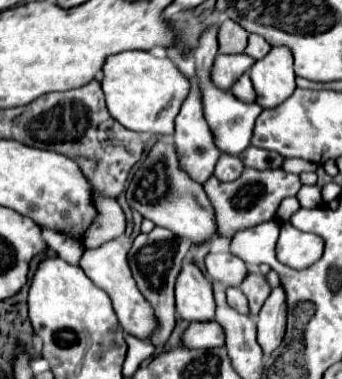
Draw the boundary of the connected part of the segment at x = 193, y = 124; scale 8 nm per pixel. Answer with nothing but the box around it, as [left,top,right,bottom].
[175,76,219,184]

